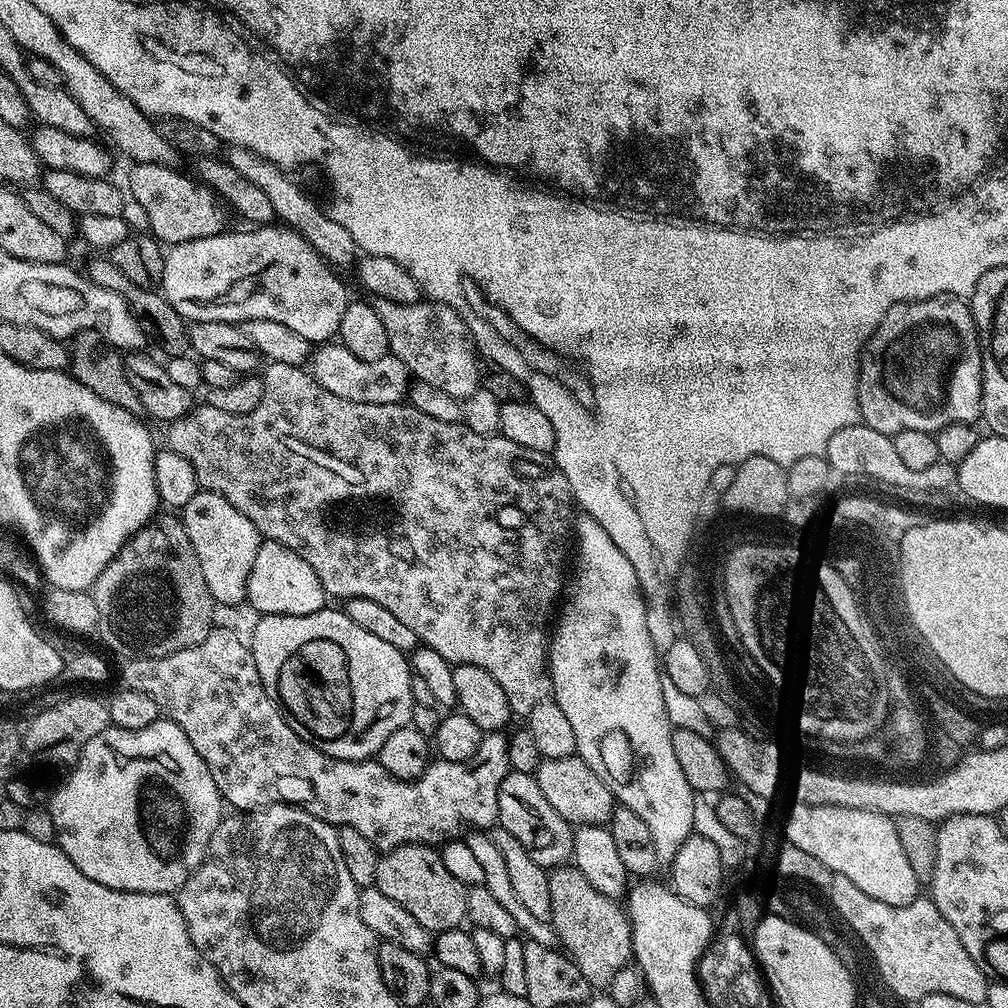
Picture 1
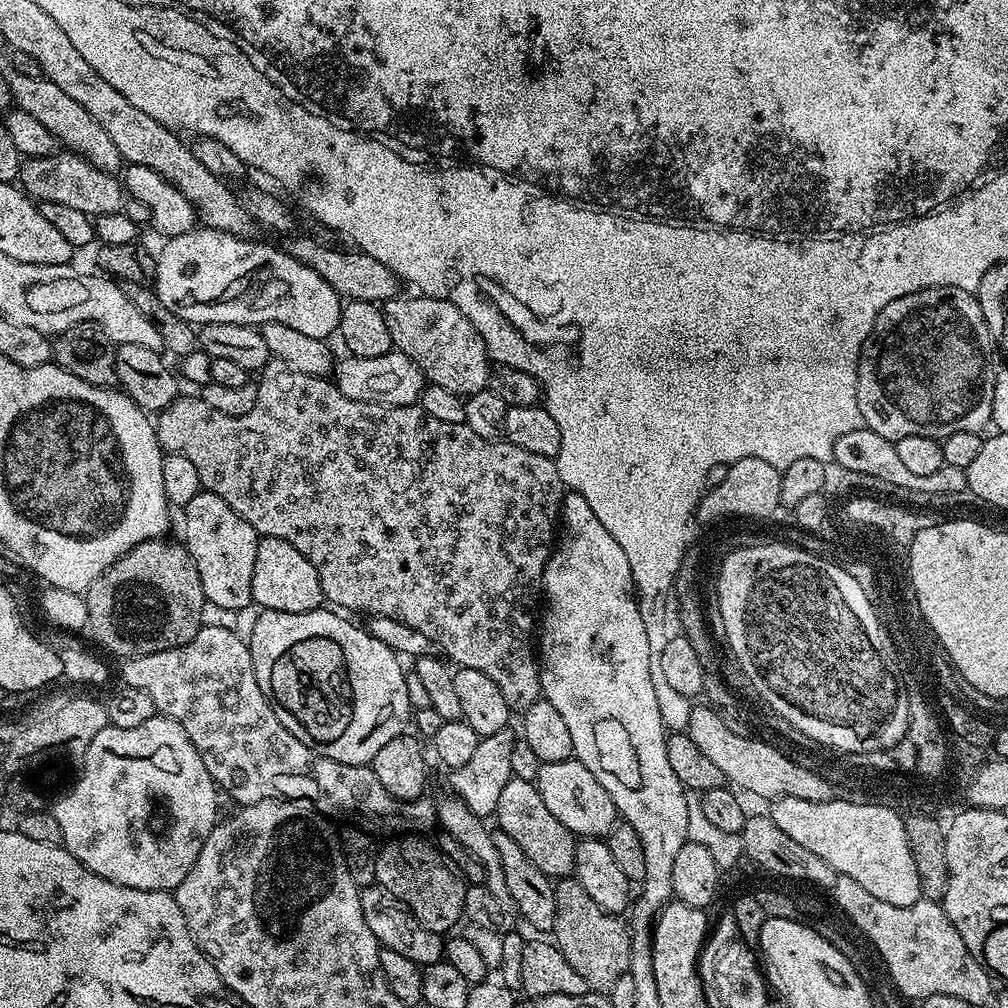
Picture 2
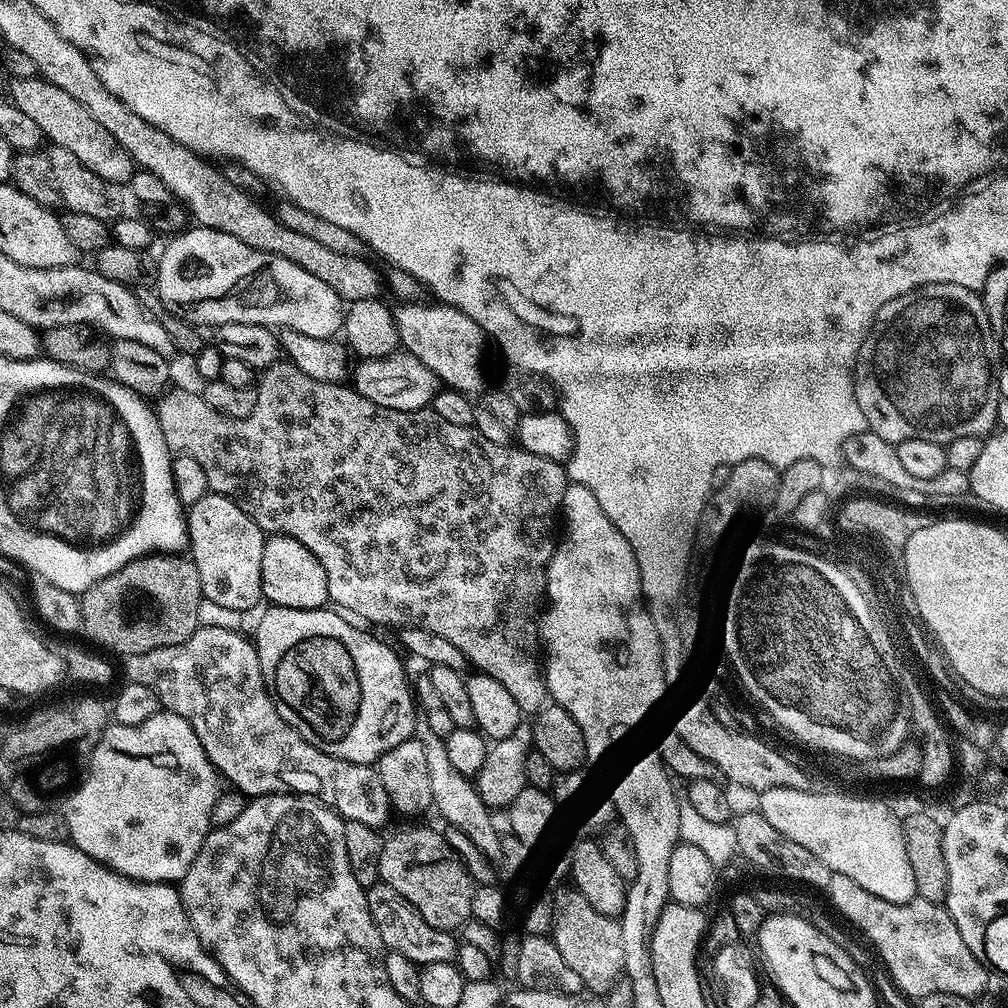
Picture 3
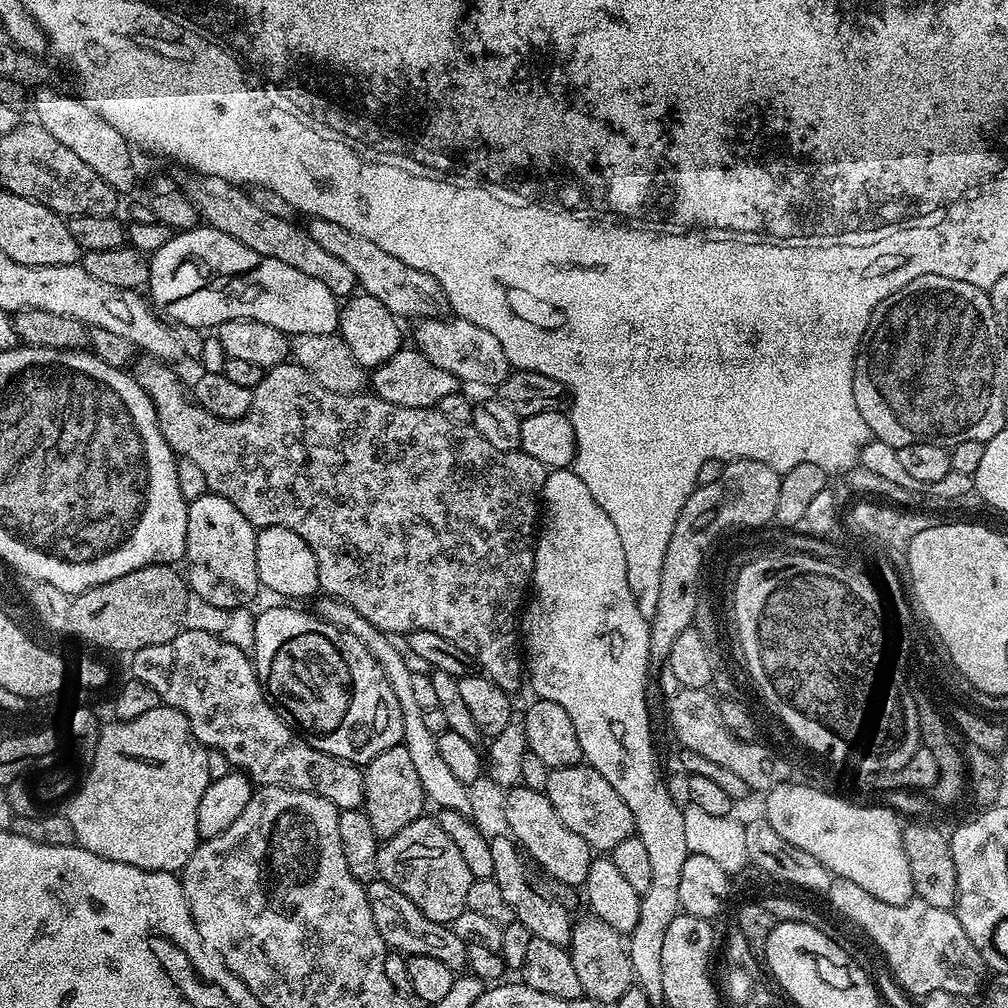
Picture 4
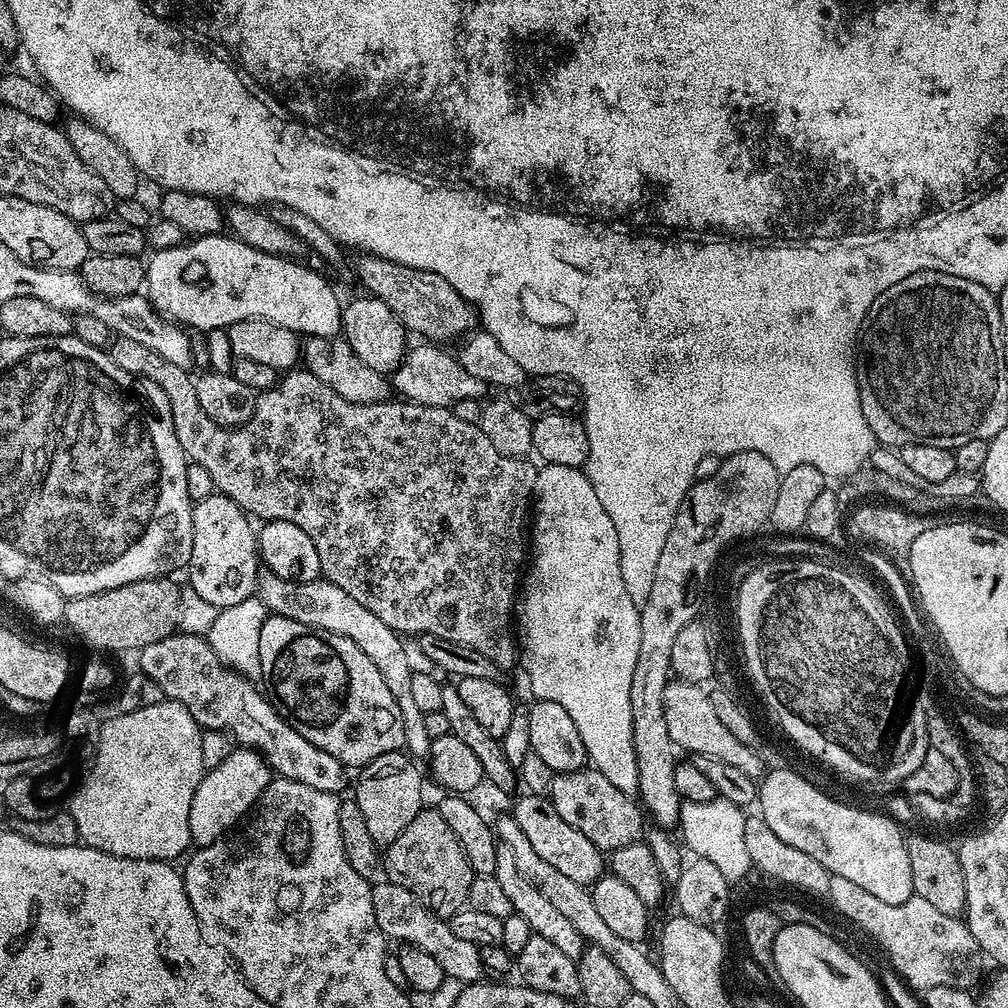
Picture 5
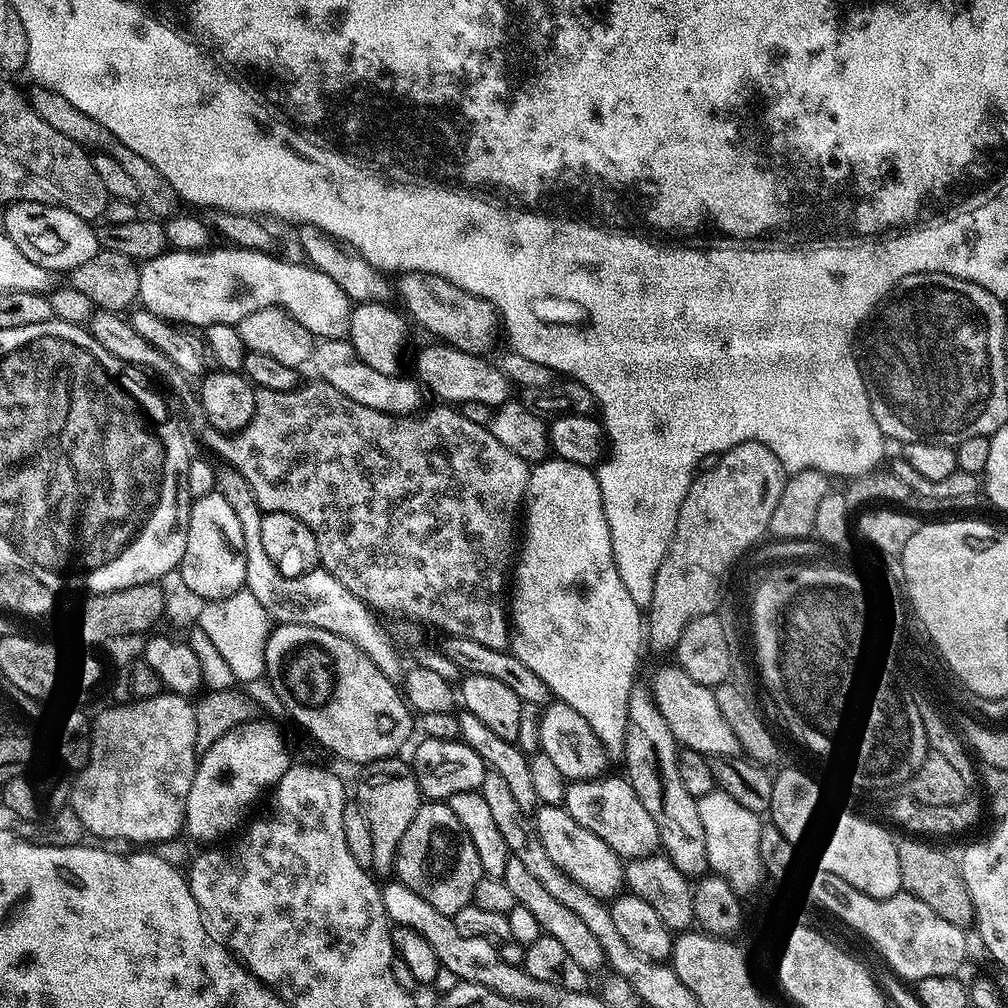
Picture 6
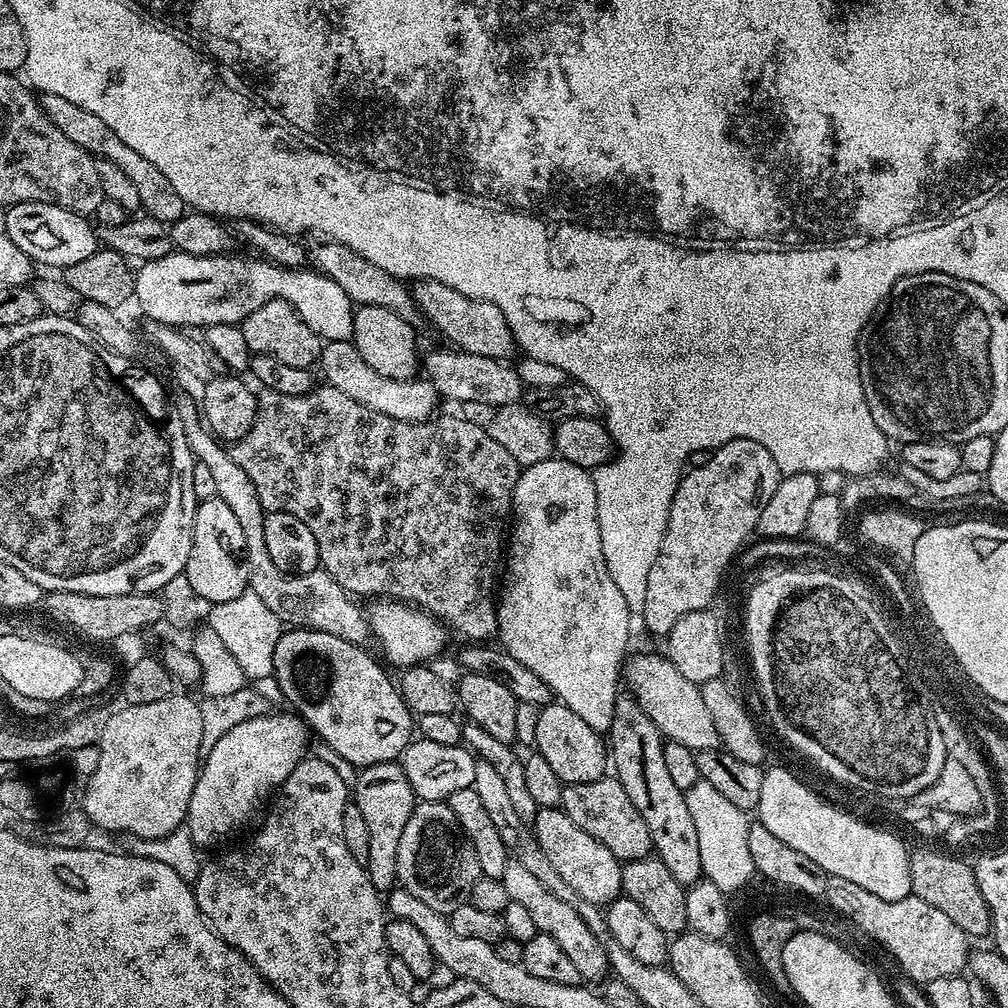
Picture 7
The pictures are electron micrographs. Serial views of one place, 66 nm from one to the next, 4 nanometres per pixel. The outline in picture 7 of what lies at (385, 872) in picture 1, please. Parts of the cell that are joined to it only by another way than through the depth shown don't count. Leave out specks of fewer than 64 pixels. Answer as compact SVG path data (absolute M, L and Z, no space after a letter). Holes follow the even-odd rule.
M417 803L398 841L396 879L399 887L426 902L430 910L450 914L459 904L467 901L474 882L478 882L481 875L478 854L460 829L458 818L449 810L447 803Z

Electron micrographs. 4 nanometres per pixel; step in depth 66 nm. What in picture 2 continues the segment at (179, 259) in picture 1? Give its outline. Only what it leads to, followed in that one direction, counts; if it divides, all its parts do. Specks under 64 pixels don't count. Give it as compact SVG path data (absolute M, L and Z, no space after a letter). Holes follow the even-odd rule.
M197 226L191 232L165 239L164 249L156 256L154 291L166 310L178 314L193 326L234 322L235 324L281 324L291 326L310 338L323 340L331 337L340 326L342 297L310 266L298 262L283 247L255 244L255 239L231 236L213 228Z

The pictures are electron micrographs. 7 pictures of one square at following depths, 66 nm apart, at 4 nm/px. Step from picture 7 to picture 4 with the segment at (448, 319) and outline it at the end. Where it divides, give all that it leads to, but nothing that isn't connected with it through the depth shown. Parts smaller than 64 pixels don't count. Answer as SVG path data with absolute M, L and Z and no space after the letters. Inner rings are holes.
M311 217L306 227L322 250L327 250L334 258L341 259L353 271L357 285L365 295L377 298L382 306L386 306L399 319L439 319L449 313L445 291L438 285L438 280L427 272L417 270L414 266L406 266L406 262L399 261L368 238L352 234L336 222Z

